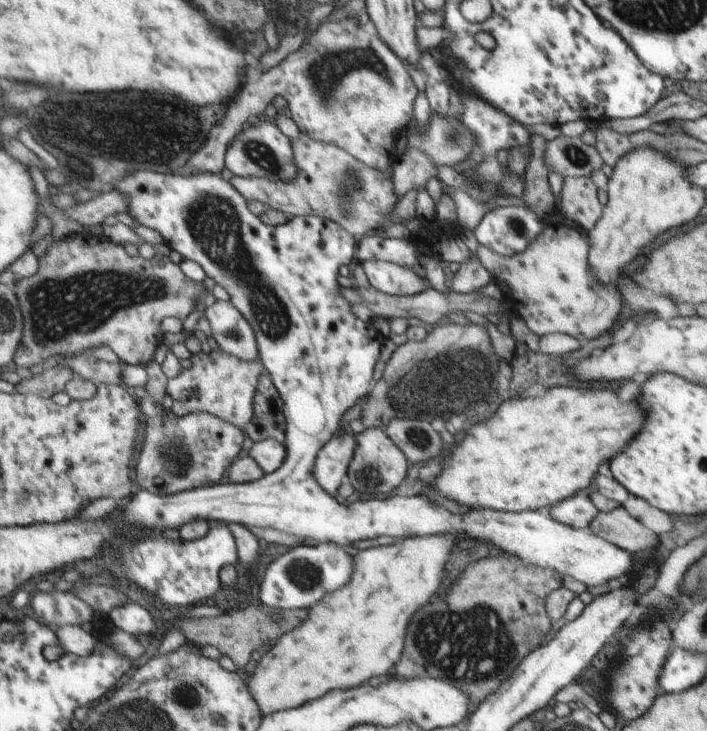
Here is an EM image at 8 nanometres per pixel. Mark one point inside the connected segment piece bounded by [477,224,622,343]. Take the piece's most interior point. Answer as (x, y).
(550, 280)

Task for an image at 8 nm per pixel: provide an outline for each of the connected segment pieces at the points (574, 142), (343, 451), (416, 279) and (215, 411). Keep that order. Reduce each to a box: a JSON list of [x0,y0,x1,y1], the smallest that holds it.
[[543,135,604,177],[314,428,355,496],[359,259,426,296],[169,349,265,428]]

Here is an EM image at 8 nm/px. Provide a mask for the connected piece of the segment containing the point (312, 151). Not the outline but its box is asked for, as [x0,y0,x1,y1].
[229,132,401,238]

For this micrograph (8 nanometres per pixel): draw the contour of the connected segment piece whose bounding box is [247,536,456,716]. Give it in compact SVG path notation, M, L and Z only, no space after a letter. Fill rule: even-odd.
M424 536L424 538L410 538L410 540L402 540L394 546L388 546L388 548L376 548L371 547L365 549L364 552L360 551L358 556L353 556L354 560L354 574L352 574L352 580L348 581L346 586L343 586L337 591L330 592L324 595L313 607L309 607L307 610L306 620L302 621L302 624L292 631L285 632L280 638L277 639L276 645L270 652L266 652L260 661L256 663L256 672L247 674L249 680L249 692L252 694L253 699L257 702L259 708L262 704L262 712L272 714L272 712L278 712L278 710L290 710L290 708L298 708L310 700L316 700L316 698L322 698L326 692L330 690L348 690L348 686L362 686L366 680L370 678L384 679L384 674L388 674L388 668L392 668L400 658L400 654L403 654L404 650L404 634L406 634L406 626L408 626L408 620L410 616L422 608L424 604L428 604L428 600L436 594L438 586L440 586L440 578L442 578L442 568L452 552L456 544L456 538L454 536Z

